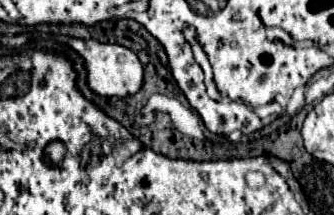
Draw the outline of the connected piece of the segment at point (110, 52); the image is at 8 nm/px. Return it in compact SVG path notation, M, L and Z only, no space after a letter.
M65 39L59 43L67 45L69 49L73 49L75 53L79 53L83 57L85 71L87 71L87 83L93 93L97 93L101 97L129 97L129 95L135 95L139 91L139 87L143 85L143 65L137 59L137 55L129 49L125 49L121 45L97 43L93 39L89 39L89 41Z

